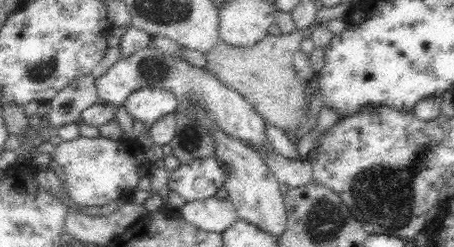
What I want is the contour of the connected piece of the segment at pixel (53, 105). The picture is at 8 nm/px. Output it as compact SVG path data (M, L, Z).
M81 75L50 100L50 111L43 118L48 120L50 127L58 128L75 123L82 111L99 102L94 79Z

